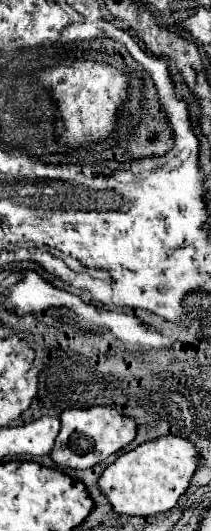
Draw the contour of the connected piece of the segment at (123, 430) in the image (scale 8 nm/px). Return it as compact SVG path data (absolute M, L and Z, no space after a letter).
M94 406L88 410L64 410L60 414L60 422L62 428L50 452L50 458L56 466L70 470L84 470L104 462L110 454L130 444L136 434L136 424L132 422L132 418L124 418L114 408L102 408L102 406Z

